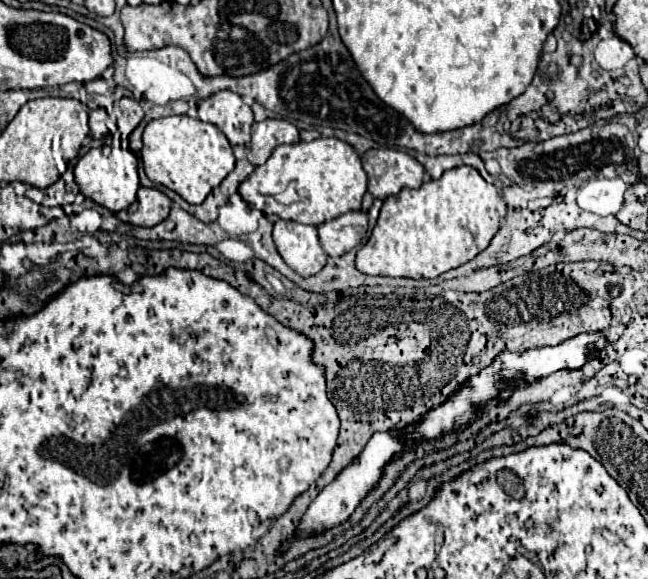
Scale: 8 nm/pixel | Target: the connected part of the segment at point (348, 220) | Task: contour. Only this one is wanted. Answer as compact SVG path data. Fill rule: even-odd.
M344 213L342 217L336 217L332 221L326 221L318 225L318 237L324 247L324 251L330 257L340 257L360 245L362 237L368 229L368 217L366 213Z

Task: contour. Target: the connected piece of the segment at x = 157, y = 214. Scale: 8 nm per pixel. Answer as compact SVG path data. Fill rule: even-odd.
M140 187L138 199L126 211L116 213L122 221L138 227L154 227L162 223L170 213L172 201L166 193L154 187Z

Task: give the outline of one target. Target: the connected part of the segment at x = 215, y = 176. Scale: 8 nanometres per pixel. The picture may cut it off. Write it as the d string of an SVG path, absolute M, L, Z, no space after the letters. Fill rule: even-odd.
M172 115L150 121L144 129L142 141L144 147L140 149L140 159L144 163L146 177L176 191L182 199L194 205L200 205L234 169L234 155L226 135L216 125L188 115Z

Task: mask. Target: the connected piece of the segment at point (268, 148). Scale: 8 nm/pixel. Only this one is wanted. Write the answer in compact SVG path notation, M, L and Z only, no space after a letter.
M266 119L254 125L248 161L252 165L264 165L272 151L282 143L298 143L298 129L284 119Z

